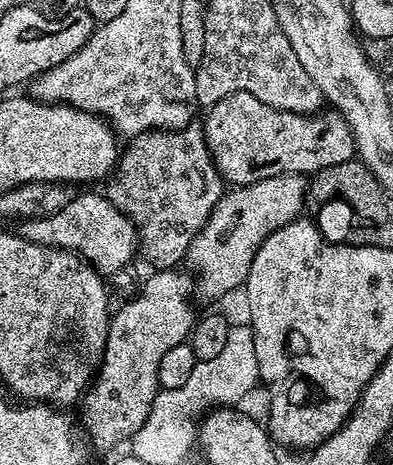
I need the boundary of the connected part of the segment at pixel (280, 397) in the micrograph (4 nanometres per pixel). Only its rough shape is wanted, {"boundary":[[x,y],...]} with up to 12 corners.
{"boundary":[[292,372],[268,386],[268,436],[315,448],[355,412],[360,396],[320,393]]}

